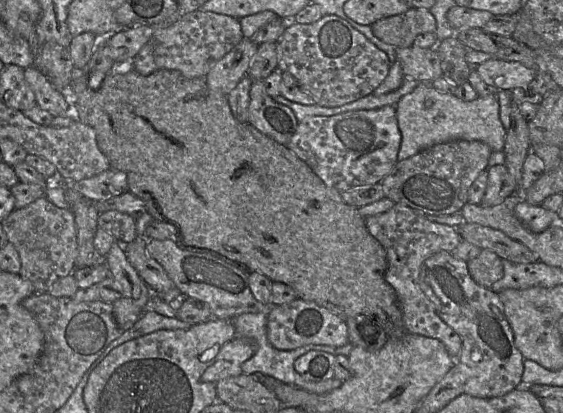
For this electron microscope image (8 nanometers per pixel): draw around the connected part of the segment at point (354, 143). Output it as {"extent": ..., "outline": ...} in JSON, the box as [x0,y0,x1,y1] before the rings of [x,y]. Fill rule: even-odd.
{"extent":[286,106,401,192],"outline":[[[394,106],[372,110],[348,111],[334,116],[309,116],[299,122],[295,134],[286,145],[328,186],[339,192],[381,183],[398,161],[401,133]]]}

